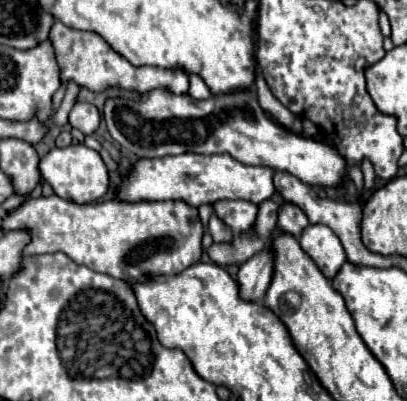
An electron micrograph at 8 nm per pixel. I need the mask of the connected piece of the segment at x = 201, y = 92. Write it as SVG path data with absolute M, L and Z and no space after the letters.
M190 74L190 90L188 94L196 100L204 100L204 98L210 98L212 96L212 90L206 86L206 82L198 76L198 74Z

